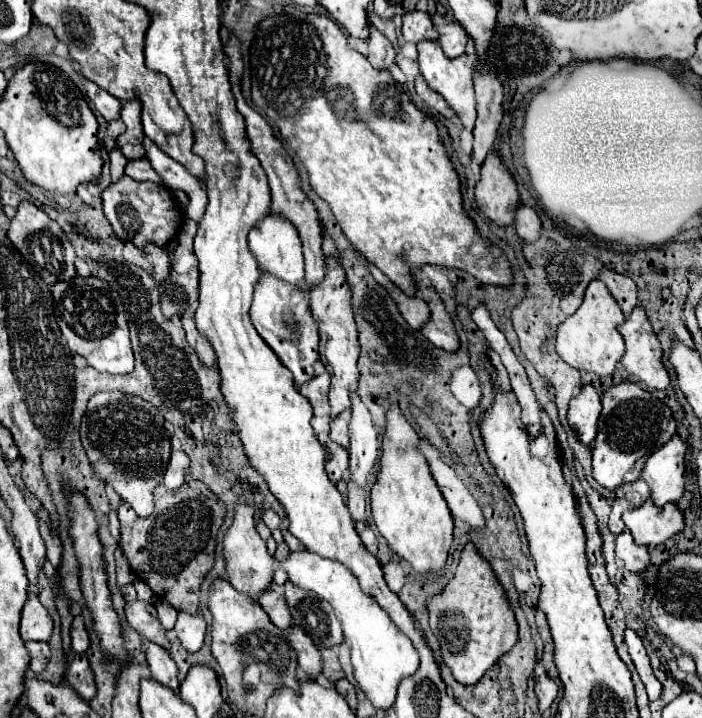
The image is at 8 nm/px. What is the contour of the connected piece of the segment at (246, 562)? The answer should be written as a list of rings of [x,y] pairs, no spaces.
[[[240,501],[240,505],[236,507],[234,523],[228,529],[228,533],[224,535],[224,559],[226,559],[226,571],[230,577],[230,585],[236,591],[240,591],[240,593],[244,593],[256,601],[262,593],[266,593],[270,589],[276,561],[268,553],[266,541],[258,535],[252,515],[254,515],[252,507],[248,507],[248,505],[244,505],[244,501]]]

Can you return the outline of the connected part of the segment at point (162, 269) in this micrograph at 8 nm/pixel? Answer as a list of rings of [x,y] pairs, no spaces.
[[[148,245],[148,249],[142,249],[144,257],[154,265],[156,269],[156,283],[158,281],[164,281],[162,277],[166,277],[170,273],[170,257],[168,257],[168,251],[156,247],[156,245]]]

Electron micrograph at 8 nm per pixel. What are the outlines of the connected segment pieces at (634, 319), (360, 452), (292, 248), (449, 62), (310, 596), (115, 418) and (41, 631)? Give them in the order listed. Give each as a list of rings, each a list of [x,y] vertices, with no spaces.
[[[640,305],[634,307],[632,315],[618,327],[618,331],[626,341],[626,353],[620,361],[624,369],[648,389],[666,389],[670,377],[662,363],[660,341],[646,311]]]
[[[350,391],[350,401],[352,401],[352,419],[350,419],[350,445],[348,445],[348,453],[350,453],[350,479],[354,483],[360,483],[362,487],[366,485],[366,479],[370,475],[370,471],[374,469],[376,461],[378,461],[378,435],[372,427],[372,419],[370,413],[366,409],[366,405],[360,401],[356,391]]]
[[[268,213],[264,219],[256,221],[256,225],[248,233],[248,245],[252,255],[258,261],[258,267],[262,273],[270,273],[274,277],[280,277],[286,283],[300,283],[304,279],[304,257],[302,257],[302,241],[296,233],[296,227],[292,227],[290,221],[284,217],[278,217],[274,213]]]
[[[420,41],[418,43],[418,63],[420,63],[420,73],[424,75],[426,83],[448,101],[448,105],[458,113],[462,125],[466,129],[472,129],[476,121],[474,85],[472,85],[472,69],[476,65],[476,55],[470,53],[470,55],[460,55],[456,59],[450,59],[444,55],[438,41]]]
[[[286,581],[286,603],[290,607],[294,625],[312,637],[318,649],[334,649],[344,641],[342,627],[328,601],[312,591],[304,591],[292,581]]]
[[[122,391],[96,393],[90,399],[88,409],[82,417],[80,437],[82,437],[82,445],[88,453],[90,463],[94,465],[94,471],[98,473],[98,477],[104,479],[124,501],[128,501],[140,517],[152,515],[152,511],[154,511],[152,491],[162,481],[162,475],[164,475],[164,469],[166,469],[168,457],[170,457],[170,437],[164,429],[162,413],[152,403],[148,403],[146,399],[142,399],[138,395],[130,395],[130,393],[122,393]]]
[[[28,593],[28,601],[22,609],[20,635],[24,641],[48,641],[52,635],[52,617],[36,593]]]

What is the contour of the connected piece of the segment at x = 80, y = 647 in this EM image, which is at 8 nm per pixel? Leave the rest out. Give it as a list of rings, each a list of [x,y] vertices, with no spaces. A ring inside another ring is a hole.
[[[82,617],[74,619],[70,633],[72,633],[72,651],[74,653],[86,653],[90,647],[90,637],[88,637],[88,631],[86,631]]]

